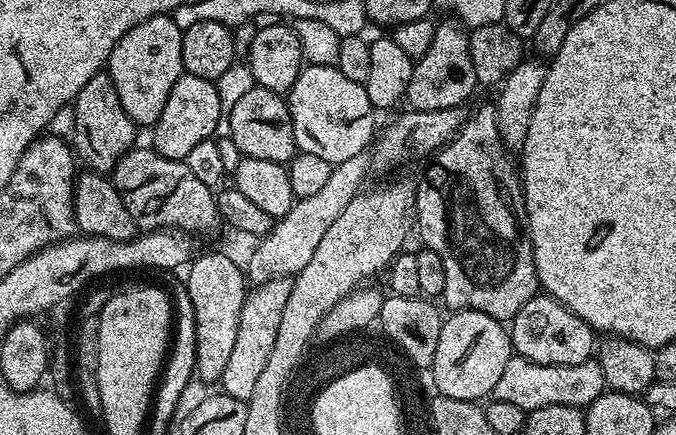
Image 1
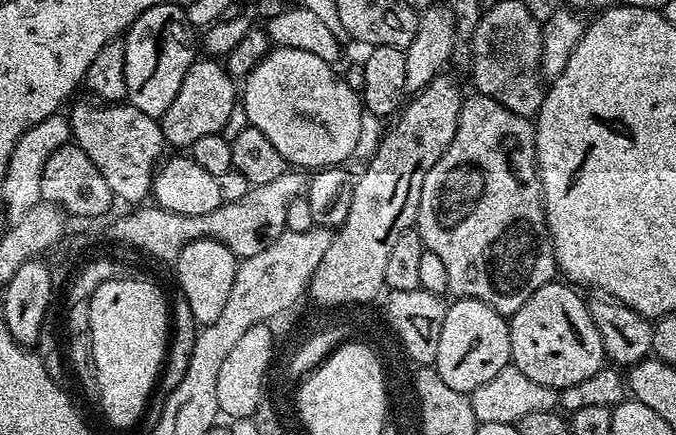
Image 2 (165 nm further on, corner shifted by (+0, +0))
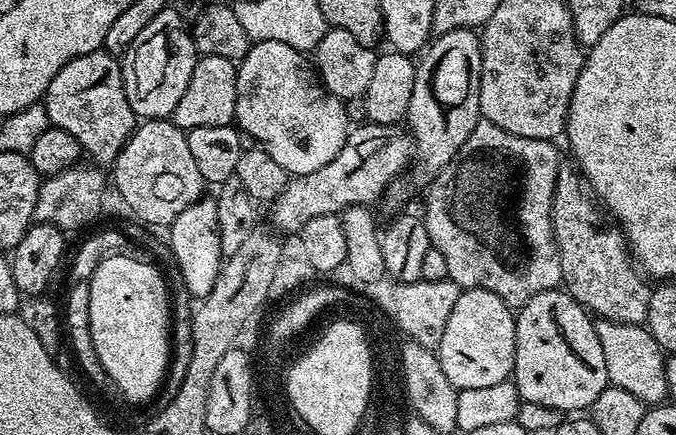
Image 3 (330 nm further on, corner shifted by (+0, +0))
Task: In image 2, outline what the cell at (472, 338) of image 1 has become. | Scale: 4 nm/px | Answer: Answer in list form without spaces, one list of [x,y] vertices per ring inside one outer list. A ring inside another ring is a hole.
[[[456,298],[448,304],[434,365],[446,386],[470,394],[478,386],[482,386],[482,382],[490,382],[490,378],[494,378],[498,370],[507,366],[511,358],[510,330],[505,317],[486,306],[486,302]]]

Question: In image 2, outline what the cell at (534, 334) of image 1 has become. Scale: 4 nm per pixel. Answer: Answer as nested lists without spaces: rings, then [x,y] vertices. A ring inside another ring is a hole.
[[[553,282],[542,286],[534,290],[534,294],[530,294],[530,298],[526,298],[526,302],[508,320],[511,363],[515,364],[518,370],[522,370],[526,378],[531,378],[547,388],[563,390],[574,386],[590,378],[590,374],[598,374],[598,370],[606,364],[598,326],[594,326],[594,318],[590,318],[585,297],[580,297],[575,291],[579,292],[568,282]]]

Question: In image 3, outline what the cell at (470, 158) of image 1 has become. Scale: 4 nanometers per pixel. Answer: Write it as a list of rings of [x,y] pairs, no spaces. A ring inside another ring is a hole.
[[[481,119],[480,123],[474,126],[470,138],[466,138],[466,142],[462,142],[458,154],[454,154],[454,158],[450,158],[448,165],[432,179],[431,184],[427,185],[428,197],[424,200],[424,212],[422,211],[424,225],[430,234],[432,247],[437,248],[442,253],[442,258],[446,262],[448,279],[453,280],[462,290],[466,288],[490,290],[494,294],[498,294],[498,298],[502,298],[502,302],[506,302],[509,308],[519,310],[534,294],[555,288],[561,283],[556,231],[552,225],[554,186],[558,178],[558,170],[562,166],[560,152],[555,148],[556,146],[550,140],[518,138],[518,134],[506,134],[506,130],[502,130],[502,126],[494,126],[488,120]]]

